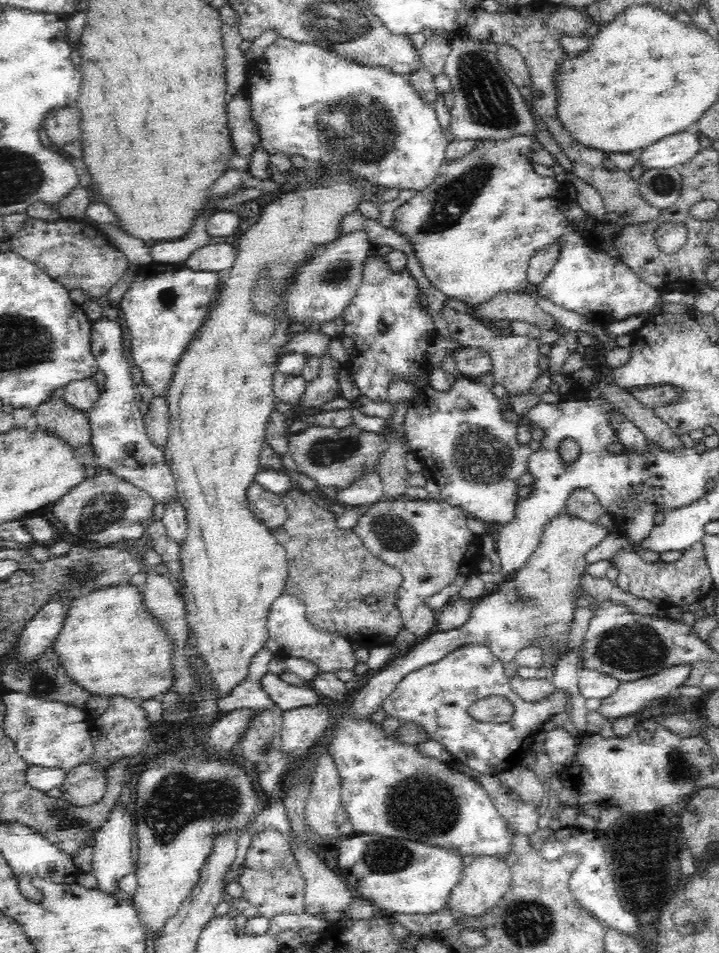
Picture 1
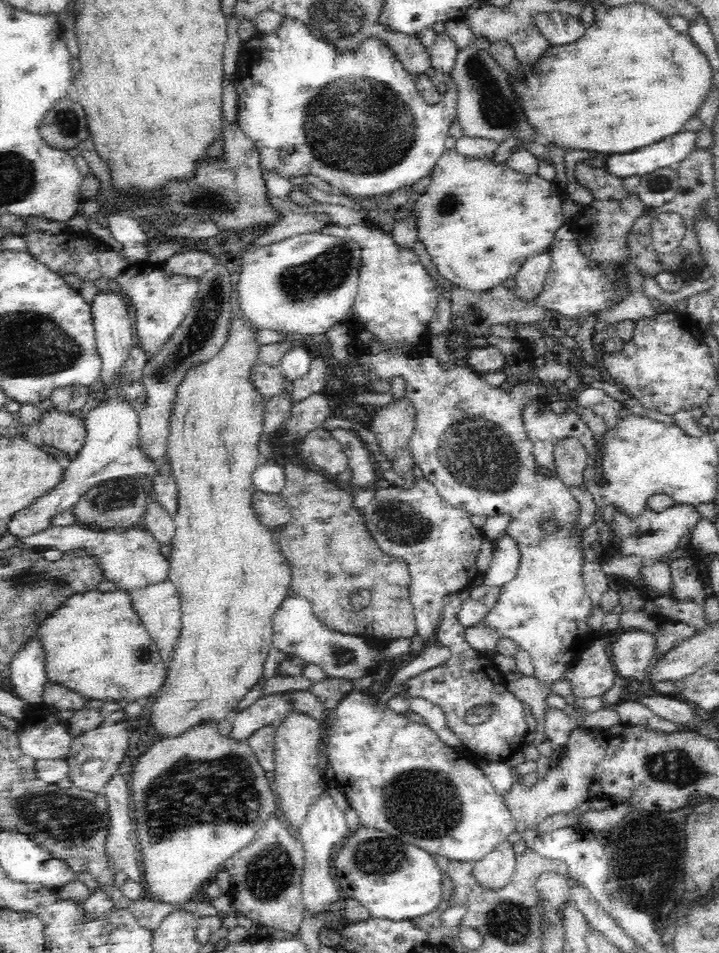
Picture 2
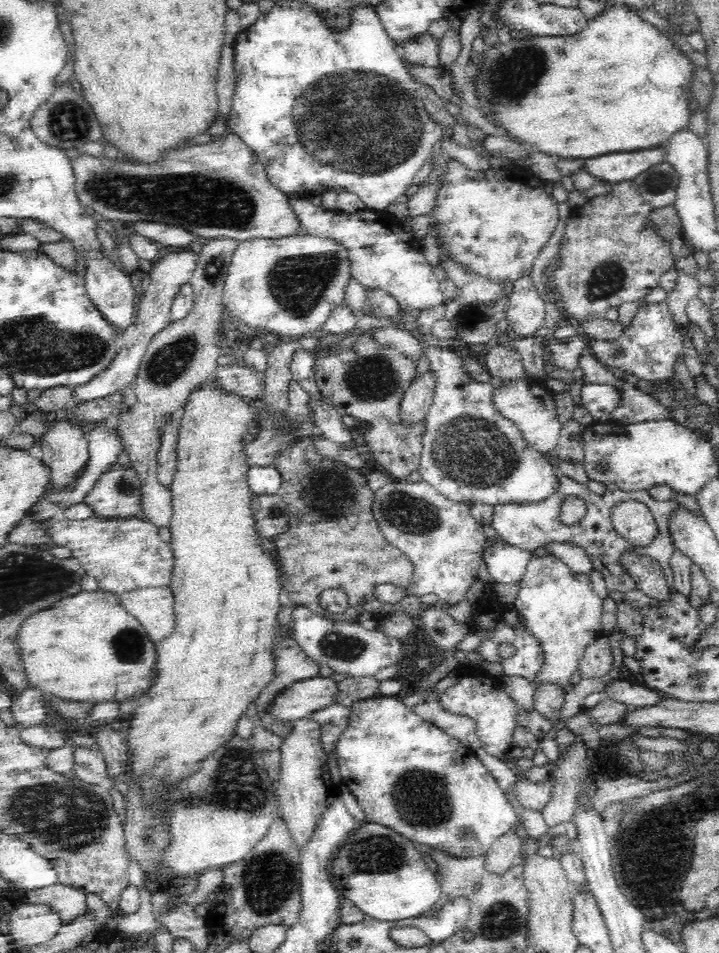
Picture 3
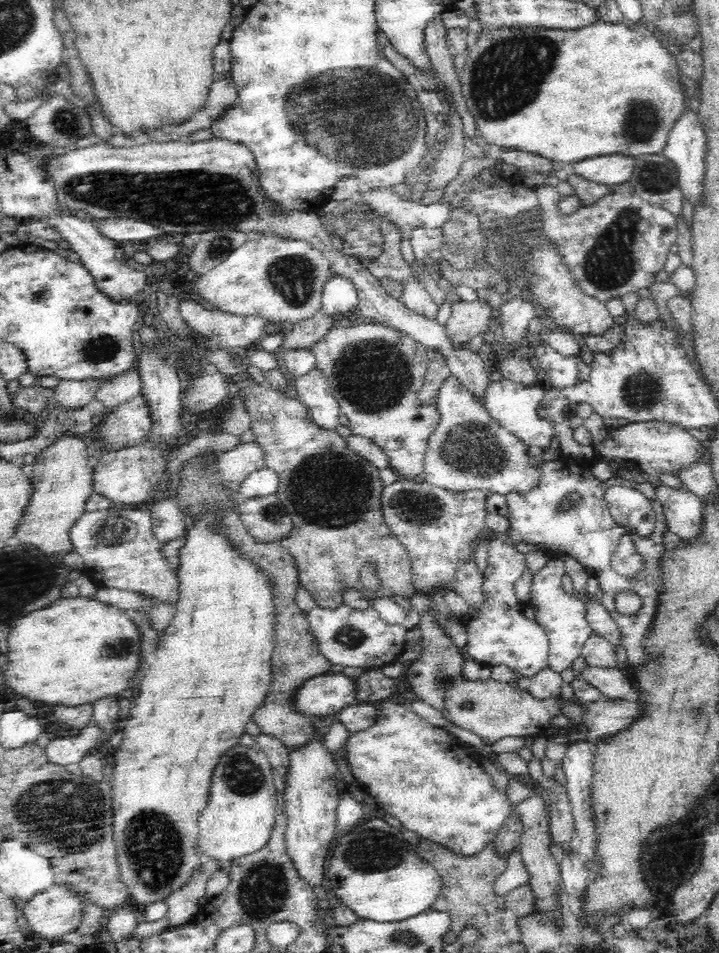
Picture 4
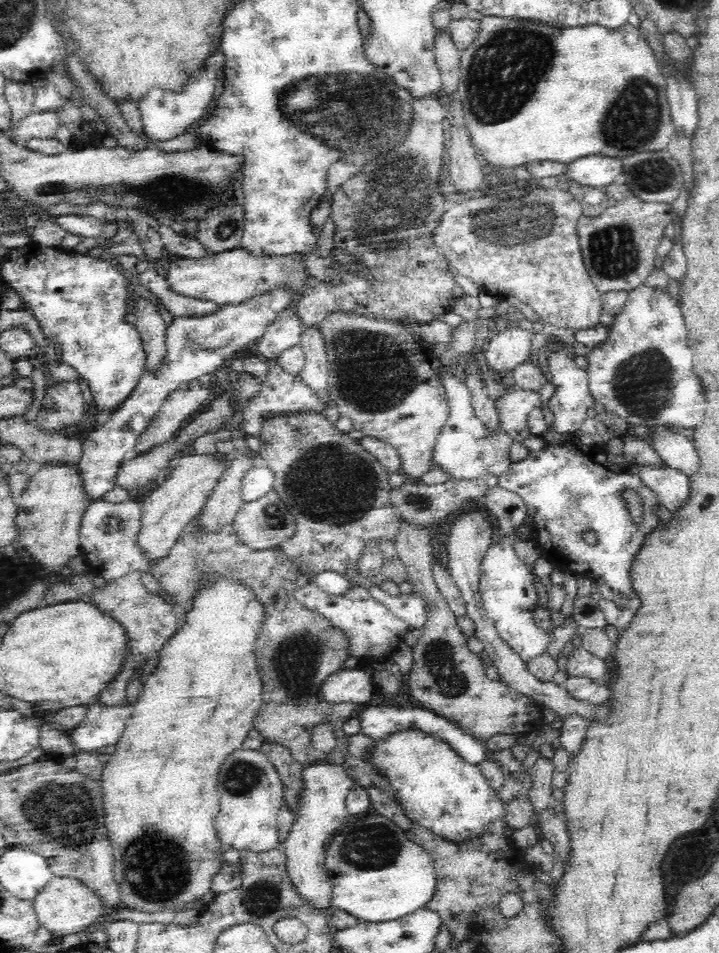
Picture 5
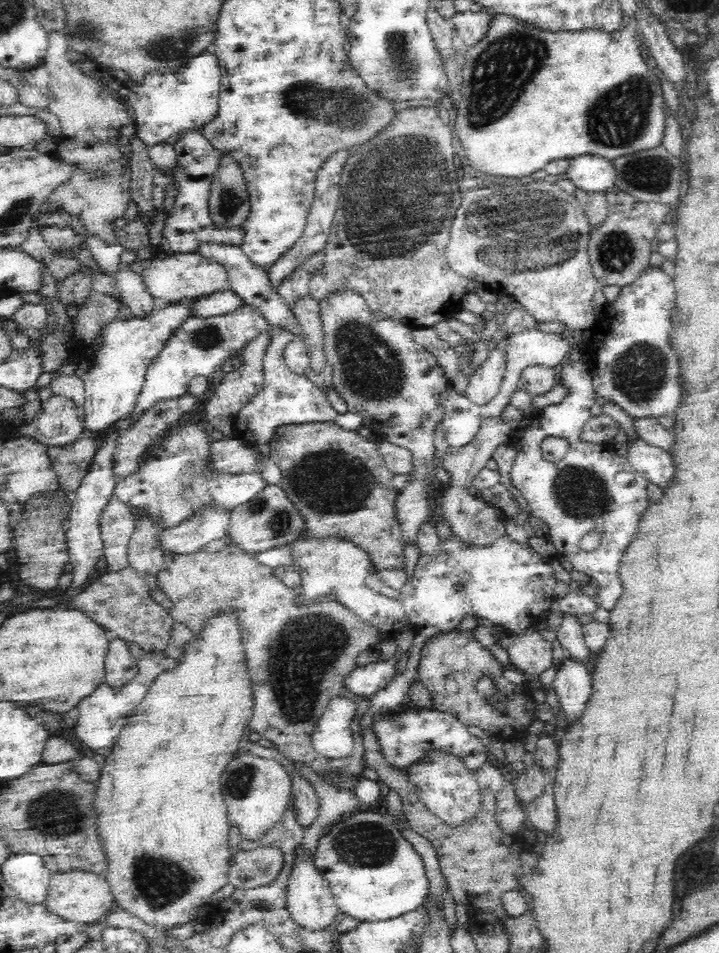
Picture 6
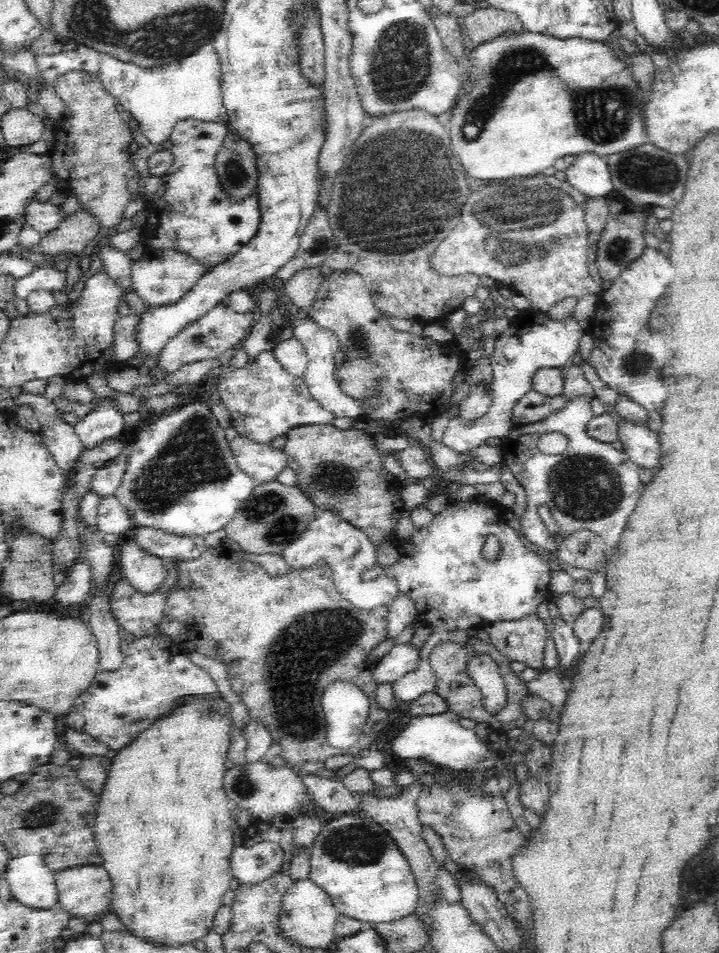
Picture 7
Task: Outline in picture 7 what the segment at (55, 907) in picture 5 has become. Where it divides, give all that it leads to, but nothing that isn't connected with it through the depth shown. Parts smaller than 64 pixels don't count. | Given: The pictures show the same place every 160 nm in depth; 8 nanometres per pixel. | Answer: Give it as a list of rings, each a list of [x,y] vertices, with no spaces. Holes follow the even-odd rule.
[[[103,864],[76,865],[55,873],[55,879],[64,911],[86,921],[111,911],[114,883]]]

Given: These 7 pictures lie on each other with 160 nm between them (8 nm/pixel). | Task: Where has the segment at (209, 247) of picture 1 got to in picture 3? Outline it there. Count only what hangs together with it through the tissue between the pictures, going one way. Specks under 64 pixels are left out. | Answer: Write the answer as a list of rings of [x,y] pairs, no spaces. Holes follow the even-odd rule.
[[[173,250],[172,253],[168,253],[154,263],[153,269],[148,273],[150,282],[143,292],[134,323],[129,324],[122,332],[118,355],[112,360],[110,365],[94,376],[94,378],[91,378],[84,384],[70,387],[73,401],[78,400],[78,402],[85,403],[90,400],[96,400],[96,398],[102,398],[104,395],[122,390],[135,380],[139,365],[142,358],[144,358],[145,350],[148,343],[152,340],[152,335],[160,332],[171,322],[173,298],[180,286],[189,282],[197,260],[196,252],[191,252],[190,250],[174,252]]]

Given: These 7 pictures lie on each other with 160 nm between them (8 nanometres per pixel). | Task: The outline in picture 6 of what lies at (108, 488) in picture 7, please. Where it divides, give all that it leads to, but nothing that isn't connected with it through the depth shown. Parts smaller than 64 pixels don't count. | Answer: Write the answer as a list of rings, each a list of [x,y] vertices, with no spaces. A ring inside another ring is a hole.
[[[188,392],[184,396],[158,401],[132,422],[128,429],[119,432],[115,440],[113,455],[111,456],[113,458],[111,460],[111,469],[114,480],[119,483],[126,476],[132,474],[139,462],[144,458],[146,451],[152,445],[155,445],[170,427],[176,425],[180,416],[192,411],[194,404],[196,404],[196,397]]]

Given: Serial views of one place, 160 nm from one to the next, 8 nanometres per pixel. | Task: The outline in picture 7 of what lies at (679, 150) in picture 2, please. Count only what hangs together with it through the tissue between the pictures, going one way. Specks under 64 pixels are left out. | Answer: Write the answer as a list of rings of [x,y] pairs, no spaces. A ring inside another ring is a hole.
[[[596,154],[576,155],[565,173],[572,188],[587,197],[606,197],[613,190],[608,163]]]

